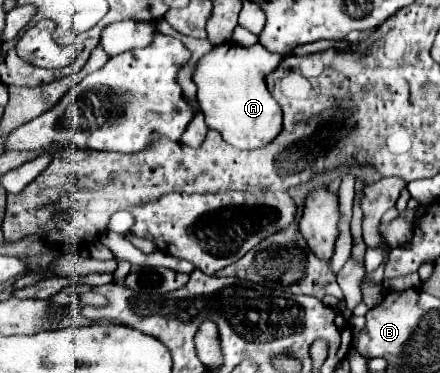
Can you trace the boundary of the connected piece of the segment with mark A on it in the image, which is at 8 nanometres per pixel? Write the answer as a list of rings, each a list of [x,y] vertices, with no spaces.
[[[234,43],[216,45],[210,53],[200,57],[192,73],[206,125],[238,149],[264,147],[282,131],[282,109],[266,85],[266,75],[278,67],[282,57],[266,49],[256,51],[256,47],[260,45],[248,49]]]

